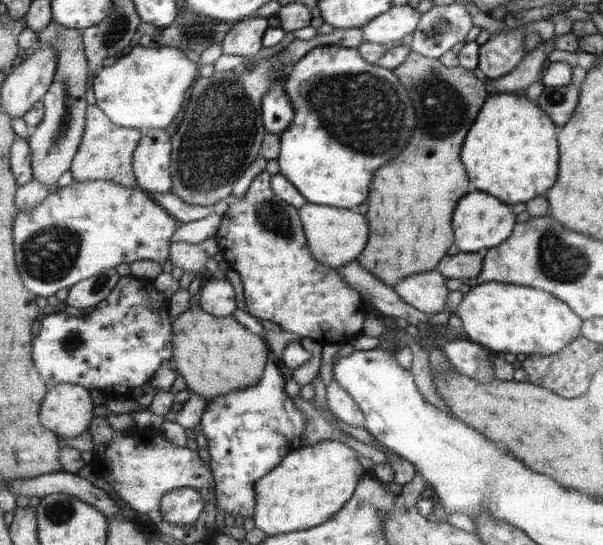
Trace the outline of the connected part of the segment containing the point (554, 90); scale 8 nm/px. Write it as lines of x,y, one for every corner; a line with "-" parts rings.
577,85
544,86
536,102
547,114
551,114
551,118
555,118
555,124
563,126
575,112
579,95

